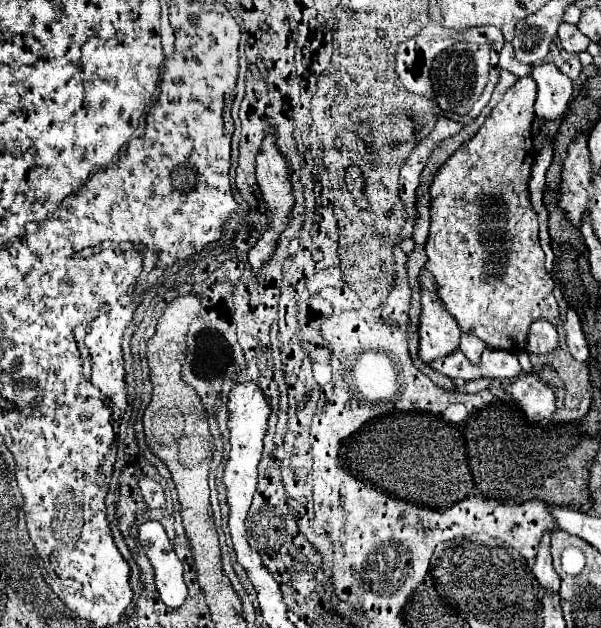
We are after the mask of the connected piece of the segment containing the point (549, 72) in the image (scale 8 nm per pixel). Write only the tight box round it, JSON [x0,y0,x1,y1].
[529,63,573,121]

